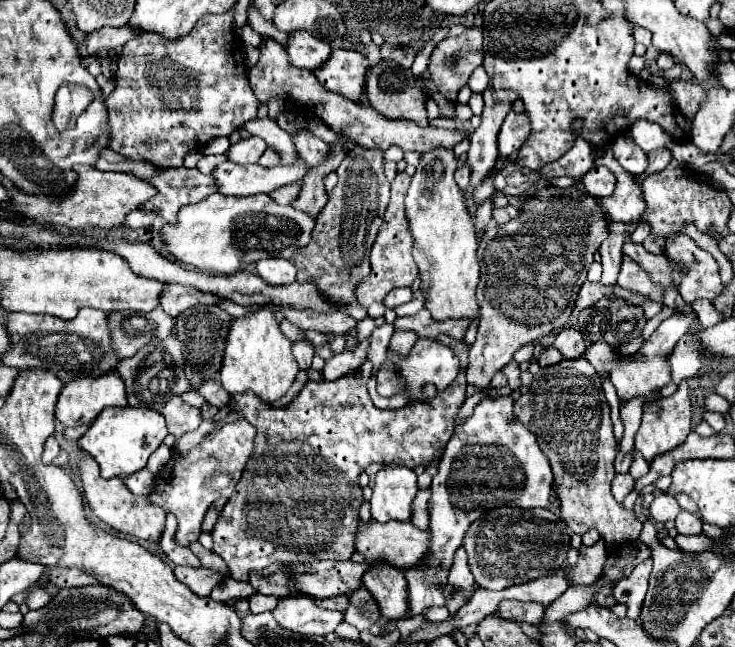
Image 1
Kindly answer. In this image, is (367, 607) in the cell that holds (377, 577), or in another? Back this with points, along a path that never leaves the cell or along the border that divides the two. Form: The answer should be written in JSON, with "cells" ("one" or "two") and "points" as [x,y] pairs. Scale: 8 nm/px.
{"cells":"two","points":[[362,586],[365,586],[371,592],[371,595],[374,597],[374,600],[377,600],[378,608],[380,608],[382,616],[386,617],[386,620]]}

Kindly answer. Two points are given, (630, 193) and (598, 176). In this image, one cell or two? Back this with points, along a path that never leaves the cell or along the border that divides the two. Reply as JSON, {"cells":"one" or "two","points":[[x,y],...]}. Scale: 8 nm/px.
{"cells":"two","points":[[595,165],[607,167],[616,177],[616,187],[613,194],[610,197],[597,199]]}

